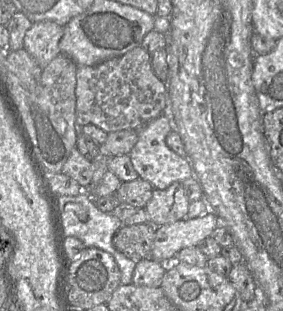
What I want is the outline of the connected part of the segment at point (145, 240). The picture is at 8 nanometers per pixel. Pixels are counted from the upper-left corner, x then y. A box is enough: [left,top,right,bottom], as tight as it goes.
[113,223,156,263]

